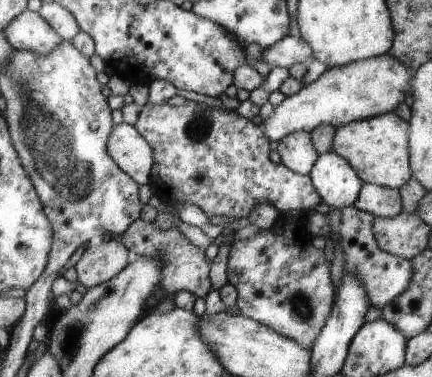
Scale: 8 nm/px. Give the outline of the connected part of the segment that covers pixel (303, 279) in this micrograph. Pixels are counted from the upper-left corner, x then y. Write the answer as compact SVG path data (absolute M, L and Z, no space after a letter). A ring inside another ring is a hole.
M290 213L279 216L283 220L273 229L232 245L229 281L239 289L239 309L245 317L313 350L336 302L331 263L327 263L324 250L315 249L314 237L302 225L304 218L293 218Z

